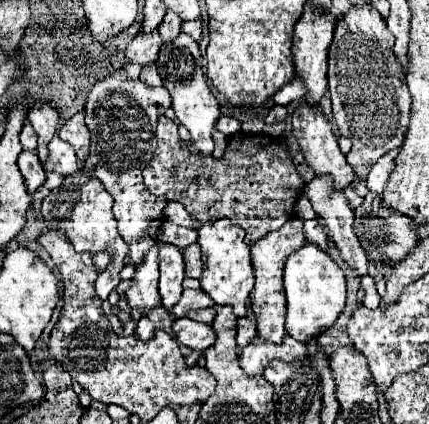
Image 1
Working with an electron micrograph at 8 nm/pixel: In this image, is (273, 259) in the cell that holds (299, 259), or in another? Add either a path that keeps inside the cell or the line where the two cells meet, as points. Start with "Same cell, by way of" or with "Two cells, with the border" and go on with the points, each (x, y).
Two cells, with the border (288, 335), (285, 327), (287, 298), (283, 285), (283, 265), (286, 258), (307, 241)

